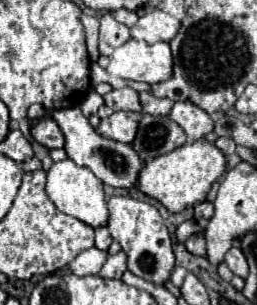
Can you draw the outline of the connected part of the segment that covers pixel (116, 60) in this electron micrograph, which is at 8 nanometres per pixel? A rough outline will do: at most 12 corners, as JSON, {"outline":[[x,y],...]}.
{"outline":[[129,39],[107,73],[153,85],[169,79],[169,43]]}

